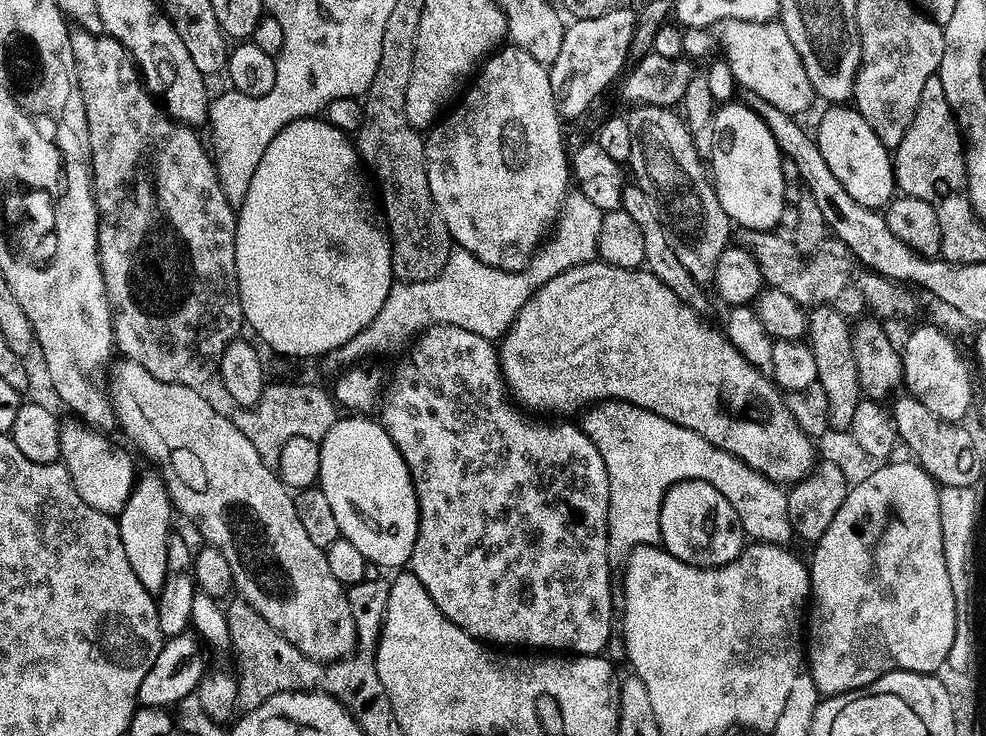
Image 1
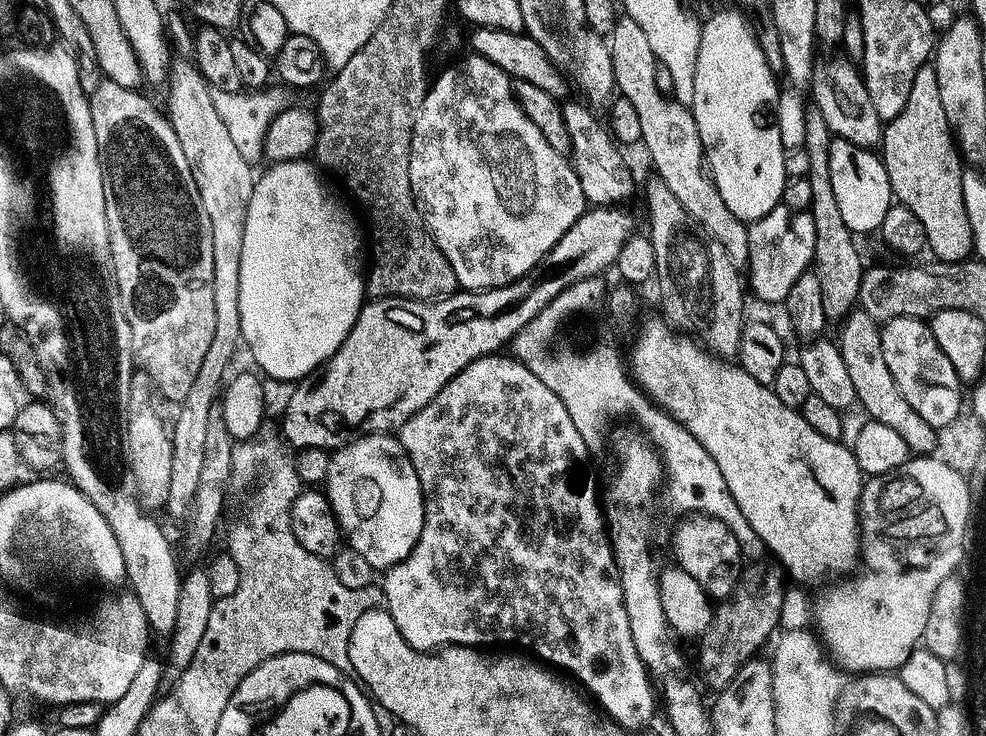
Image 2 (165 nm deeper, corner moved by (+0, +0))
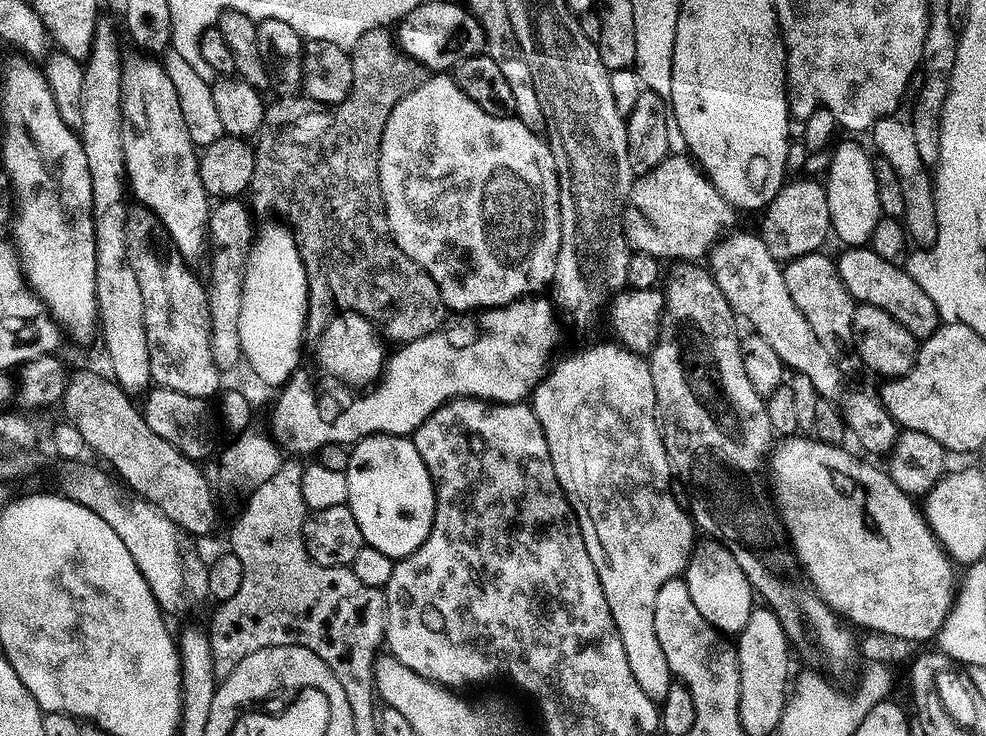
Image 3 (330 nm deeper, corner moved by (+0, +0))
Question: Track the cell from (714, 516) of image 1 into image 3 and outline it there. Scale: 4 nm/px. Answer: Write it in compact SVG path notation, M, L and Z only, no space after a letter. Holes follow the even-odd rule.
M697 543L688 564L686 579L690 586L690 598L694 598L694 606L698 606L702 618L706 618L710 626L714 626L728 638L739 637L746 630L754 607L752 583L746 578L746 574L742 574L742 566L738 566L738 558L730 554L727 544Z

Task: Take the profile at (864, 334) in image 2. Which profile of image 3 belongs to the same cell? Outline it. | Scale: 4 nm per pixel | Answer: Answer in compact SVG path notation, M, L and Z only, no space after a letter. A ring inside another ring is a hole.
M819 251L791 261L784 268L786 286L790 286L790 298L794 298L798 310L802 310L802 314L810 322L810 330L814 330L822 346L830 350L830 358L834 358L845 377L852 378L862 368L854 331L854 314L858 305L842 282L837 261L824 255L823 251Z

